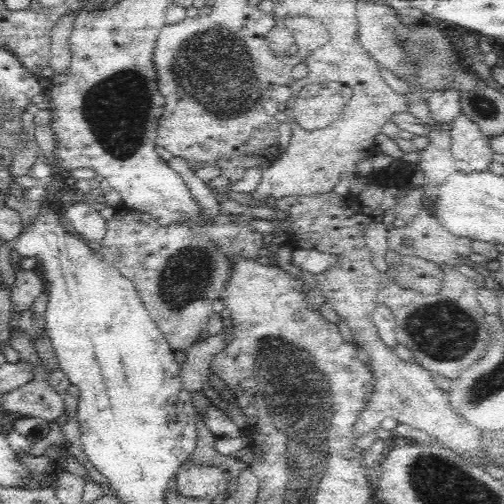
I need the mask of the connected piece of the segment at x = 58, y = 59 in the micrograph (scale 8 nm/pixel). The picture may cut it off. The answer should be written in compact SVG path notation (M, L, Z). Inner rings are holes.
M66 14L56 28L52 30L51 46L49 53L49 68L55 75L63 74L71 64L71 51L69 50L69 39L73 32L77 14Z

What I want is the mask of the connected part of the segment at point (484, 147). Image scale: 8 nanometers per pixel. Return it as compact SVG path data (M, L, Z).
M460 113L452 124L451 149L455 157L455 170L464 174L490 170L495 152L480 128L464 113Z

